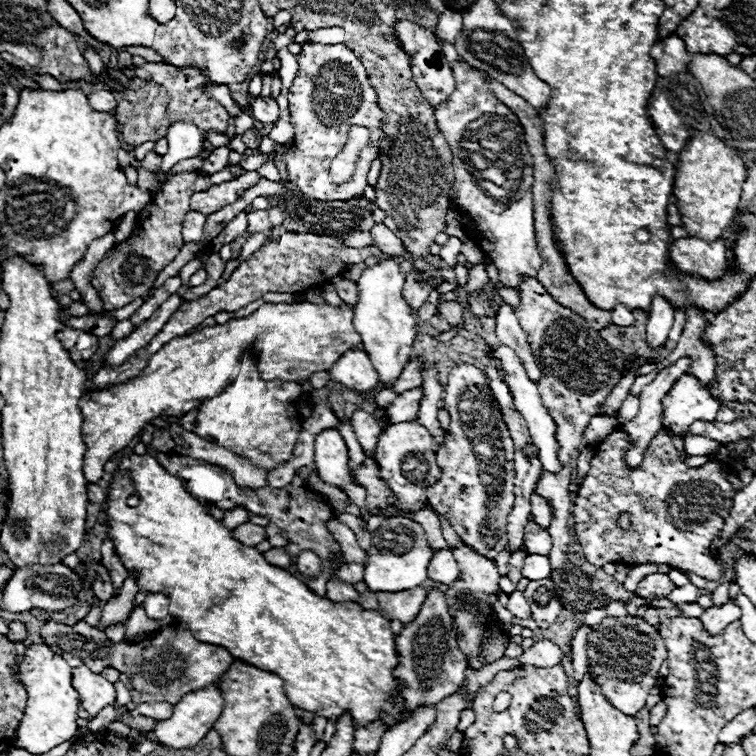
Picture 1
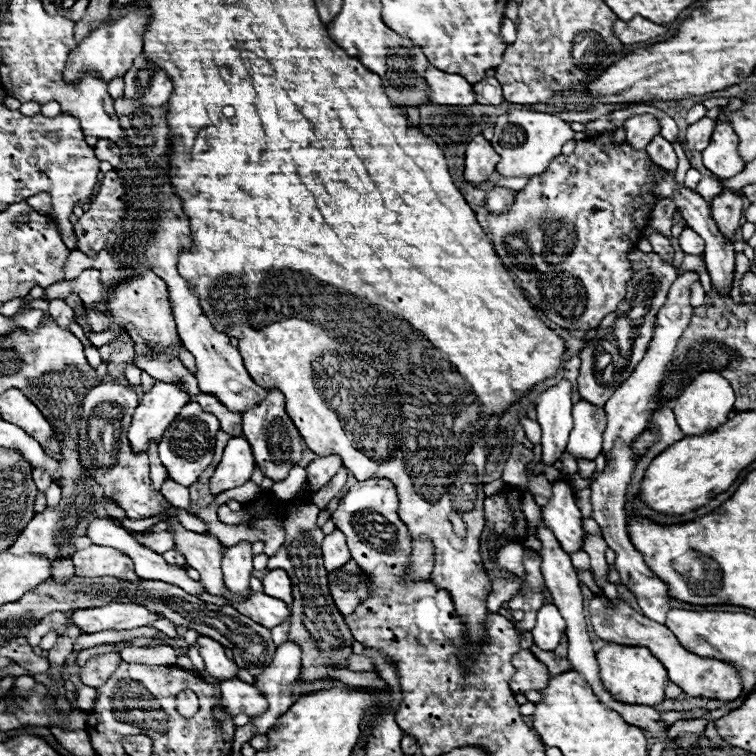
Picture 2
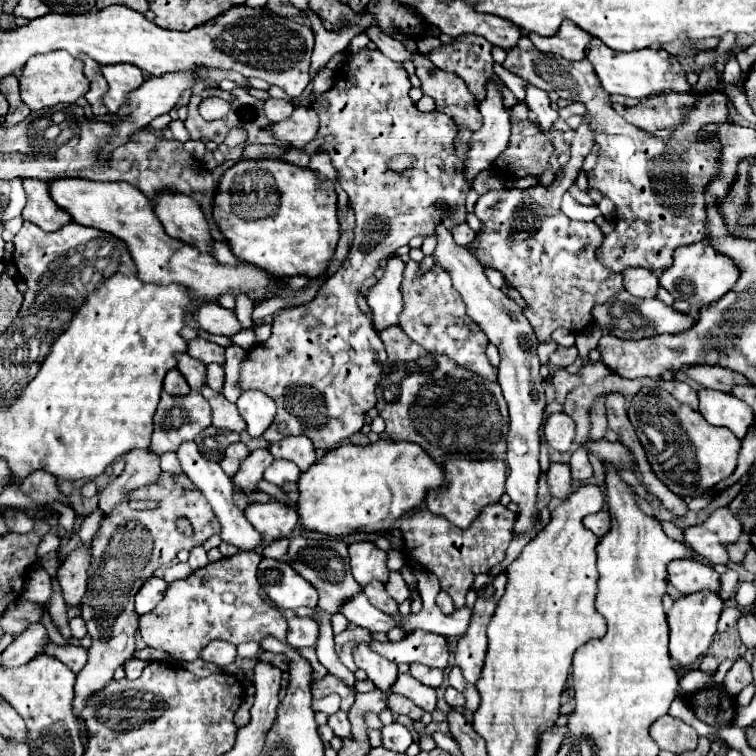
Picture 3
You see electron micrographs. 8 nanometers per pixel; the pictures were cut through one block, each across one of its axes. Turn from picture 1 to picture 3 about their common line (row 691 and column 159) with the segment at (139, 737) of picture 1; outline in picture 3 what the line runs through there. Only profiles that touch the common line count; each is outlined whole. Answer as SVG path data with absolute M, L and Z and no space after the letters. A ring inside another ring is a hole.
M162 192L154 202L154 212L168 236L194 246L202 254L214 256L214 238L200 206L184 194Z

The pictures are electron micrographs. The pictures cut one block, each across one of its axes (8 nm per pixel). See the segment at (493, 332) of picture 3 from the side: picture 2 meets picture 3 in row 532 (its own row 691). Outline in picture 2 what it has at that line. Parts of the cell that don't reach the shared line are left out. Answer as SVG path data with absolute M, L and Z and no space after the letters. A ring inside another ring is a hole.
M530 650L516 652L512 664L516 668L516 674L510 678L510 688L516 694L524 694L528 690L540 690L550 680L548 668Z

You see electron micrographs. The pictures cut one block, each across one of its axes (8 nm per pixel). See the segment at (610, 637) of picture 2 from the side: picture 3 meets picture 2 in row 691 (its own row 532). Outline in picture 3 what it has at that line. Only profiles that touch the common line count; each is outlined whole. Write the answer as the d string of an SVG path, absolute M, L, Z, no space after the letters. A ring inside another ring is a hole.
M718 508L706 522L684 530L684 542L712 564L730 564L728 546L742 534L742 526L728 508Z

